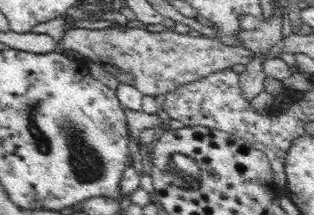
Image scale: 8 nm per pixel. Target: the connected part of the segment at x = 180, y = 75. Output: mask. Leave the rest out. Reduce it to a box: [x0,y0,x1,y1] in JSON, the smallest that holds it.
[59,26,254,97]

